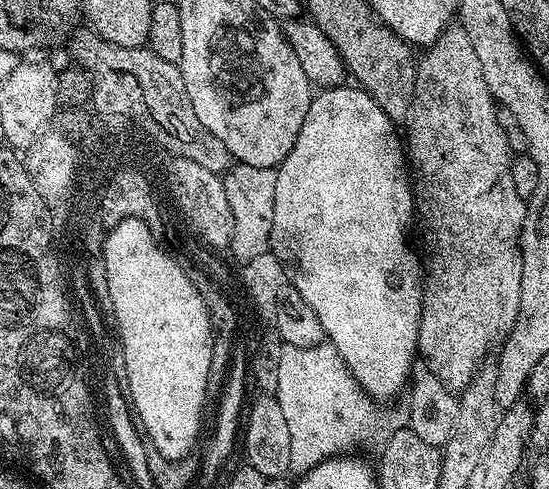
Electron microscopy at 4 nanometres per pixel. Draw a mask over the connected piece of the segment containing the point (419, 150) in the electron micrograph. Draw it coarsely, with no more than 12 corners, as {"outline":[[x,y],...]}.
{"outline":[[467,32],[420,55],[404,135],[424,369],[511,332],[526,199]]}

